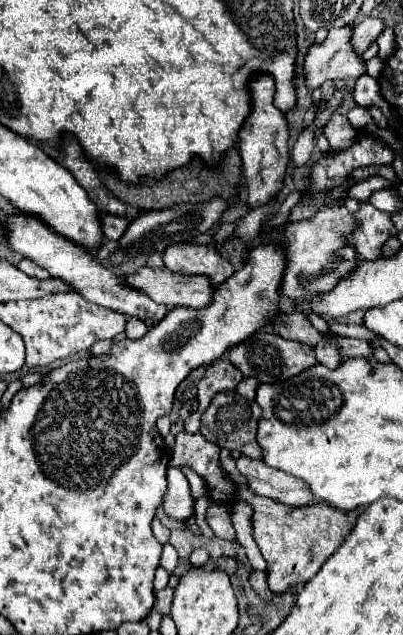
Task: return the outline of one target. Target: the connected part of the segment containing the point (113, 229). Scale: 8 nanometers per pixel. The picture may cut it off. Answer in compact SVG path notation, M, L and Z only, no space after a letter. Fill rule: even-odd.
M100 214L100 222L102 222L102 234L108 240L118 240L118 236L122 236L122 232L126 230L126 224L130 224L126 218L118 218L118 216L110 216L110 214Z

